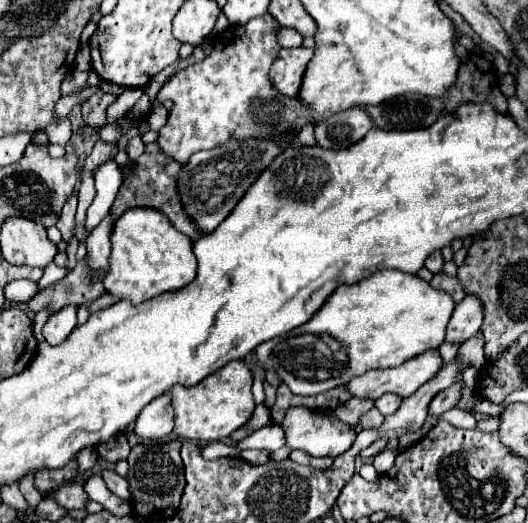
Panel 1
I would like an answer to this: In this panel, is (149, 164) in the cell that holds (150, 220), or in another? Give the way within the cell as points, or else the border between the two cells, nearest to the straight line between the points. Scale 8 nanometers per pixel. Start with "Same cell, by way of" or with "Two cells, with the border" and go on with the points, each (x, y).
Two cells, with the border (113, 223), (117, 222), (121, 215), (125, 214), (125, 211), (129, 209), (146, 207), (160, 211), (169, 219), (171, 225), (177, 231), (187, 236)

